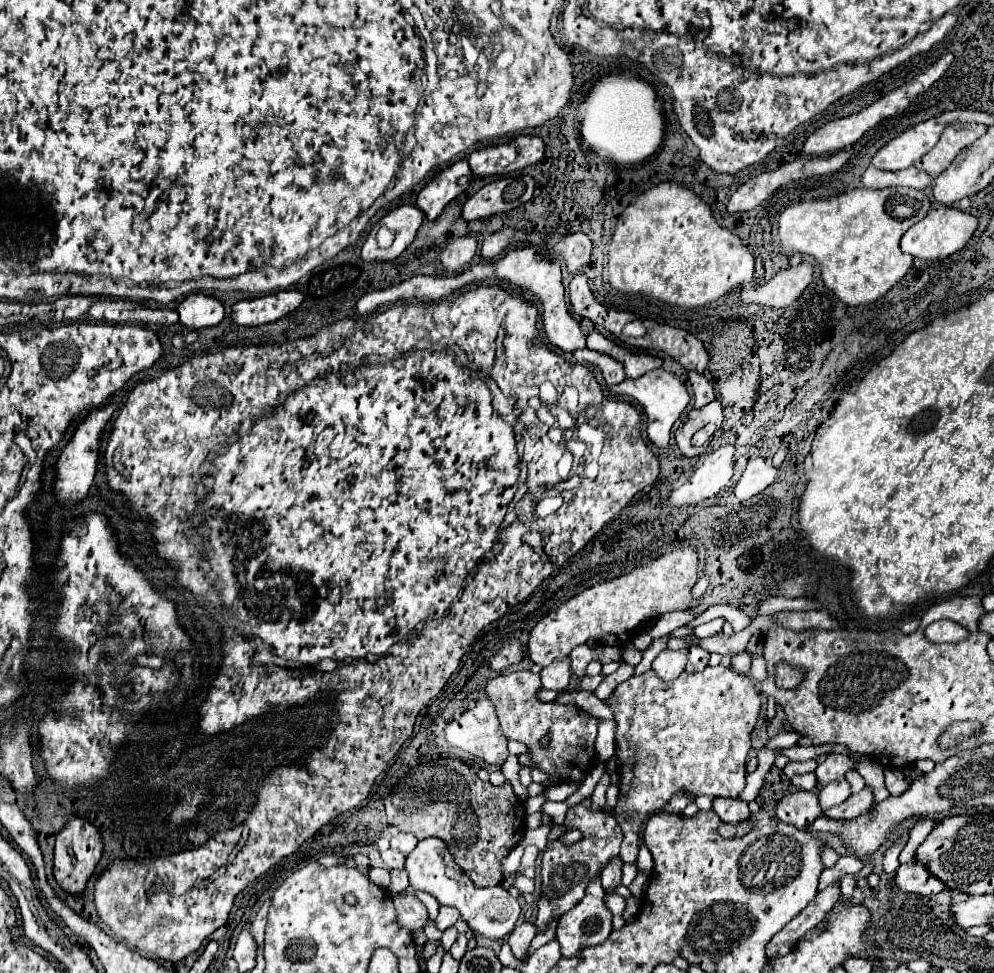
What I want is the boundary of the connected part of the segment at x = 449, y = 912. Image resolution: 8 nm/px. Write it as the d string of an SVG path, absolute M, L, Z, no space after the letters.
M440 906L440 912L438 912L438 916L436 916L436 920L434 920L434 926L438 928L438 930L446 930L446 928L450 928L450 926L454 926L454 922L460 918L460 914L458 914L458 910L452 910L450 906Z

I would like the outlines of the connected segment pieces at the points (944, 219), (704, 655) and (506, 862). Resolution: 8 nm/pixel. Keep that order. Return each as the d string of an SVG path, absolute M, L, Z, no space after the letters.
M938 206L938 208L932 208L924 220L920 220L918 224L914 224L902 236L902 244L900 246L902 246L904 252L912 254L914 258L942 260L942 258L952 256L960 248L964 248L964 244L972 238L972 234L974 234L976 228L978 228L978 220L972 214L960 212L956 208L948 208L948 206Z
M698 646L690 648L690 650L688 650L686 670L688 670L688 672L700 672L700 670L704 670L704 668L708 666L708 658L710 658L710 654L708 654L706 650L702 650L702 648L698 648Z
M519 844L514 848L510 854L503 860L502 865L504 868L504 876L507 877L509 874L515 872L519 865L521 856L523 856L526 846Z

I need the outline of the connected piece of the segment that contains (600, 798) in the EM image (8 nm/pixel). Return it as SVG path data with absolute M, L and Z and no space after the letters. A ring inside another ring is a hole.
M604 773L596 785L591 798L592 802L600 807L600 809L604 808L606 805L606 791L610 784L609 774Z

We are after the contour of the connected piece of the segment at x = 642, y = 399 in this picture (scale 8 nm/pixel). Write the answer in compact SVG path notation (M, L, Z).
M658 368L658 370L652 370L652 372L636 378L636 380L624 380L624 382L620 382L620 384L616 384L616 386L610 386L608 390L610 390L610 396L636 400L636 402L644 408L644 412L646 412L646 416L648 416L648 420L650 420L650 428L648 428L650 440L652 440L658 448L668 448L670 430L672 430L674 422L680 418L680 414L684 412L684 408L686 408L688 402L690 402L684 384L682 384L674 374Z

